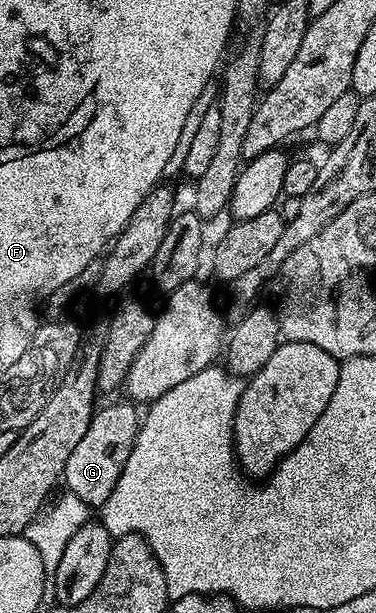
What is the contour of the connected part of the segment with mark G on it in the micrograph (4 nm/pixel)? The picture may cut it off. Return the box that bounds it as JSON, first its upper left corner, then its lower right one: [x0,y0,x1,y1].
[61,402,141,508]

